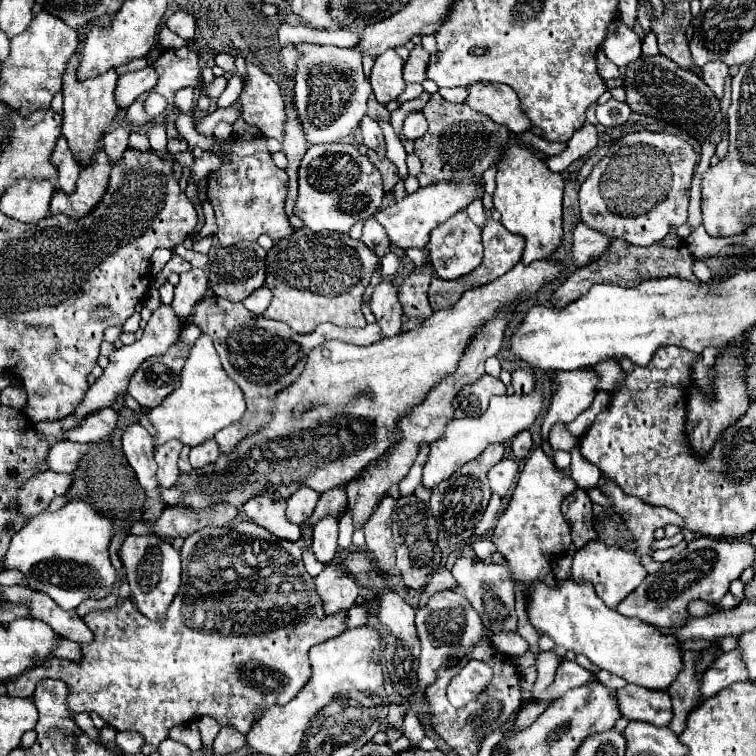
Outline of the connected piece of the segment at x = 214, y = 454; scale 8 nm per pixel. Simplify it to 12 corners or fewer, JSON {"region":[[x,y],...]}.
{"region":[[214,439],[192,447],[190,465],[202,469],[220,457]]}

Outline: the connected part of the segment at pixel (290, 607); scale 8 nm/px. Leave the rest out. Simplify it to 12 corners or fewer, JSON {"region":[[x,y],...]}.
{"region":[[252,521],[182,545],[162,621],[90,611],[84,659],[8,681],[158,745],[248,735],[346,631]]}

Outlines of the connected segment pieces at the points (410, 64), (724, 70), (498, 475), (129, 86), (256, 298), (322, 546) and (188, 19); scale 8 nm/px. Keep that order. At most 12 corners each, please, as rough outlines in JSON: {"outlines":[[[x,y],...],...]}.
{"outlines":[[[416,45],[404,71],[406,83],[426,79],[430,55]],[[706,63],[702,79],[724,97],[724,81],[730,69],[722,63]],[[502,459],[490,473],[490,487],[496,495],[506,497],[518,463]],[[154,67],[118,77],[114,99],[126,109],[156,83]],[[266,285],[256,289],[244,303],[252,313],[262,315],[272,301]],[[338,519],[314,525],[312,551],[320,563],[336,557]],[[176,11],[166,27],[184,39],[194,37],[194,17]]]}

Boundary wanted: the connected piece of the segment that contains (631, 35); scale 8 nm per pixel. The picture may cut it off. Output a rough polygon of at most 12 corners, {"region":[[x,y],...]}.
{"region":[[620,19],[602,51],[626,67],[640,57],[642,41]]}

